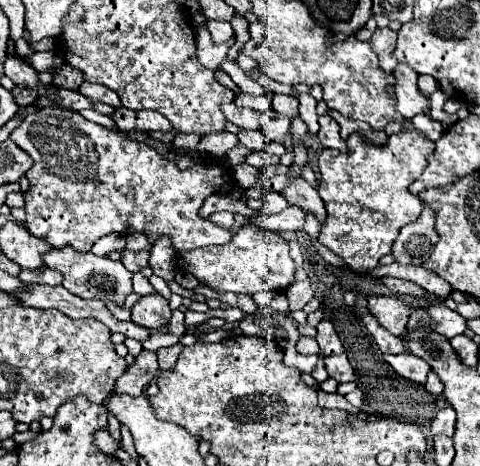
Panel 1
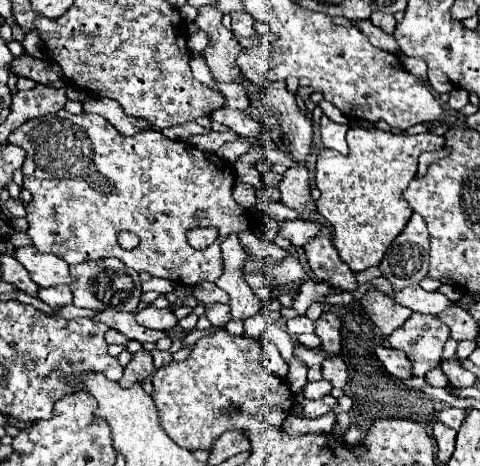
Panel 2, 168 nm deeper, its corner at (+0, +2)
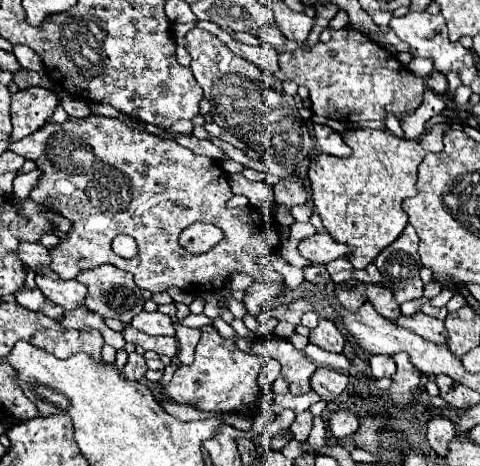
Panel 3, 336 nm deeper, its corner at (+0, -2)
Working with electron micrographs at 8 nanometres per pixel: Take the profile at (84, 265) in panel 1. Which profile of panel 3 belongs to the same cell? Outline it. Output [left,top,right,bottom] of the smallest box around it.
[77,264,145,322]

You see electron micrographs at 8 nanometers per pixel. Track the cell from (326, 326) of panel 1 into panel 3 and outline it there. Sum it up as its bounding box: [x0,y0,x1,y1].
[309,318,345,352]

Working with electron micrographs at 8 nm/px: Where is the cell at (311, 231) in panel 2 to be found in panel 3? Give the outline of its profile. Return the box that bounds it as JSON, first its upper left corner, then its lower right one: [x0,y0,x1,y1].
[299,232,347,262]

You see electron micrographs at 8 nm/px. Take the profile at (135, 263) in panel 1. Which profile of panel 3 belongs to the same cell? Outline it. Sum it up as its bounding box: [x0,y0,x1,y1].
[9,116,283,292]

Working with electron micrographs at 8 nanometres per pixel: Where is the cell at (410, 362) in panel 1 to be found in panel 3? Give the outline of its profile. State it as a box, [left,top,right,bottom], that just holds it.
[371,354,395,378]

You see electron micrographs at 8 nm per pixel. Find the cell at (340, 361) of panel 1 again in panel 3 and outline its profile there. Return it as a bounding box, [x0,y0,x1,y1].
[311,366,347,402]

